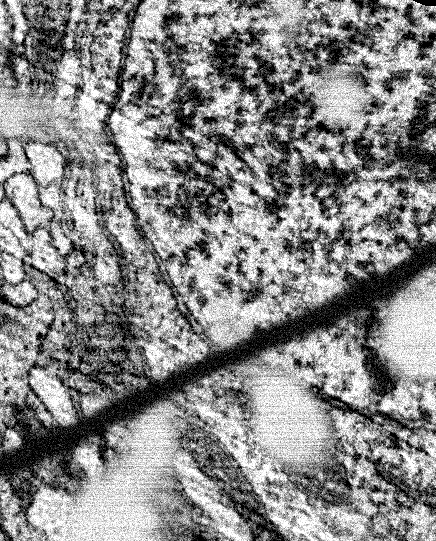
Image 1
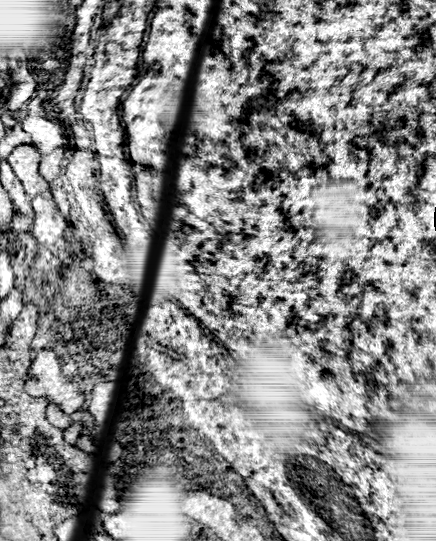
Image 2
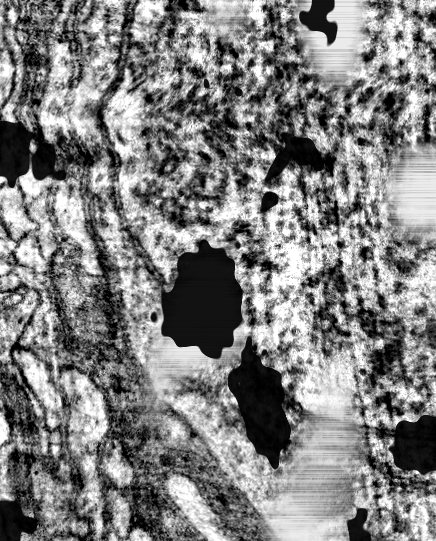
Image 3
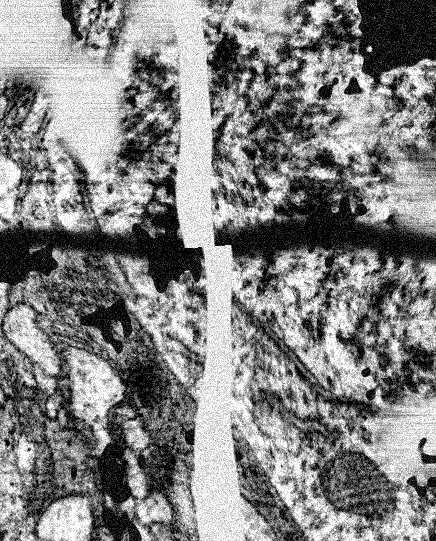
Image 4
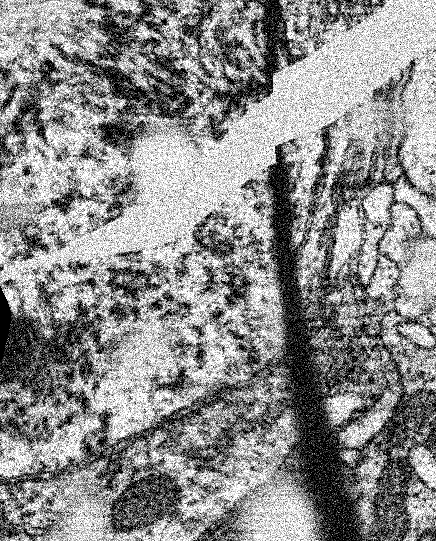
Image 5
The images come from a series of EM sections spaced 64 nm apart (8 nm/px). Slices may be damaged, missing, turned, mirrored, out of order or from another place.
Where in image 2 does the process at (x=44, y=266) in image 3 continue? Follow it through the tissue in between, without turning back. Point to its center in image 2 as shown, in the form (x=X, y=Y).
(x=49, y=225)

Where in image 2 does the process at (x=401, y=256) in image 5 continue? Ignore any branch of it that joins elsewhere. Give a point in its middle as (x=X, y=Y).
(x=25, y=159)

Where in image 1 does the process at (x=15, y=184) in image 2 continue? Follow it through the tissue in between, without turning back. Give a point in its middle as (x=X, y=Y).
(x=5, y=212)

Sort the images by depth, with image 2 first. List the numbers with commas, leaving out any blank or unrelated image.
2, 4, 1, 3, 5

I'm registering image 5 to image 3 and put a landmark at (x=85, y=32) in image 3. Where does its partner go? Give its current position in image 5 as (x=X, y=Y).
(x=311, y=11)

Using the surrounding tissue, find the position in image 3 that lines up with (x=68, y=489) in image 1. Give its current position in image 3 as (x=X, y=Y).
(x=78, y=526)

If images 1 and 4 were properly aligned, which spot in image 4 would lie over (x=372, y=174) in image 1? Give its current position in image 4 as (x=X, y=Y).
(x=393, y=188)

